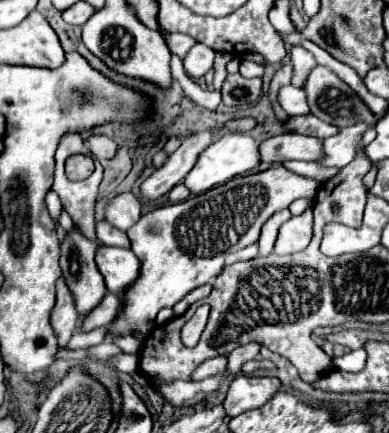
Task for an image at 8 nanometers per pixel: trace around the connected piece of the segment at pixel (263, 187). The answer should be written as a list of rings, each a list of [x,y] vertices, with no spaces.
[[[275,165],[263,173],[231,179],[229,183],[189,197],[187,201],[145,213],[127,231],[131,249],[141,261],[141,273],[121,295],[125,309],[121,309],[121,317],[113,321],[107,337],[115,339],[133,333],[147,337],[155,327],[155,315],[159,309],[173,307],[189,291],[209,283],[223,269],[229,249],[239,251],[255,243],[261,227],[273,213],[289,207],[291,201],[299,197],[315,197],[319,187],[321,183],[295,175],[283,165]]]

